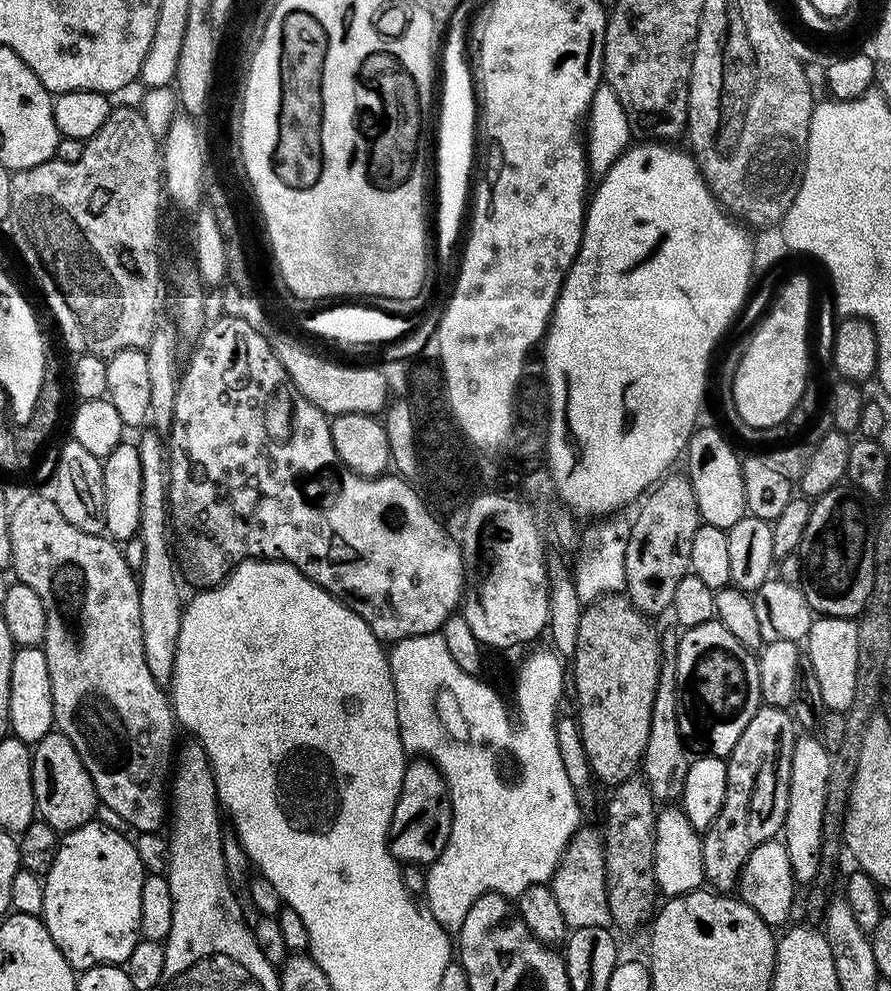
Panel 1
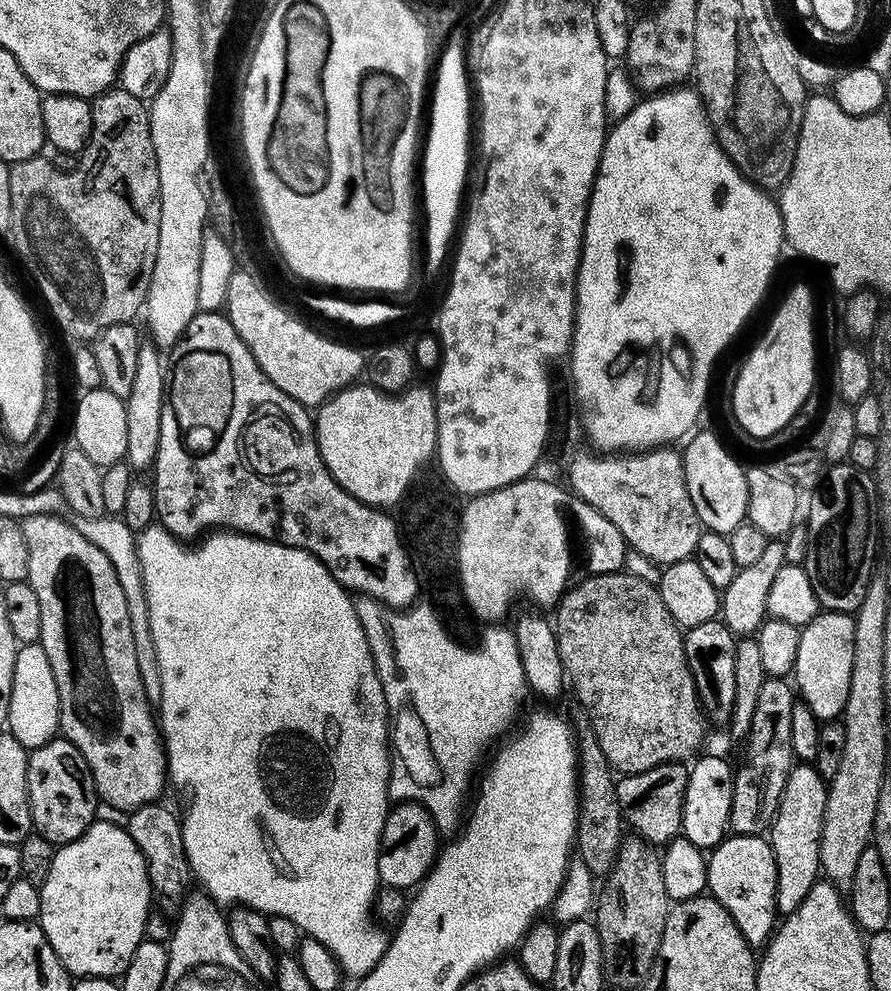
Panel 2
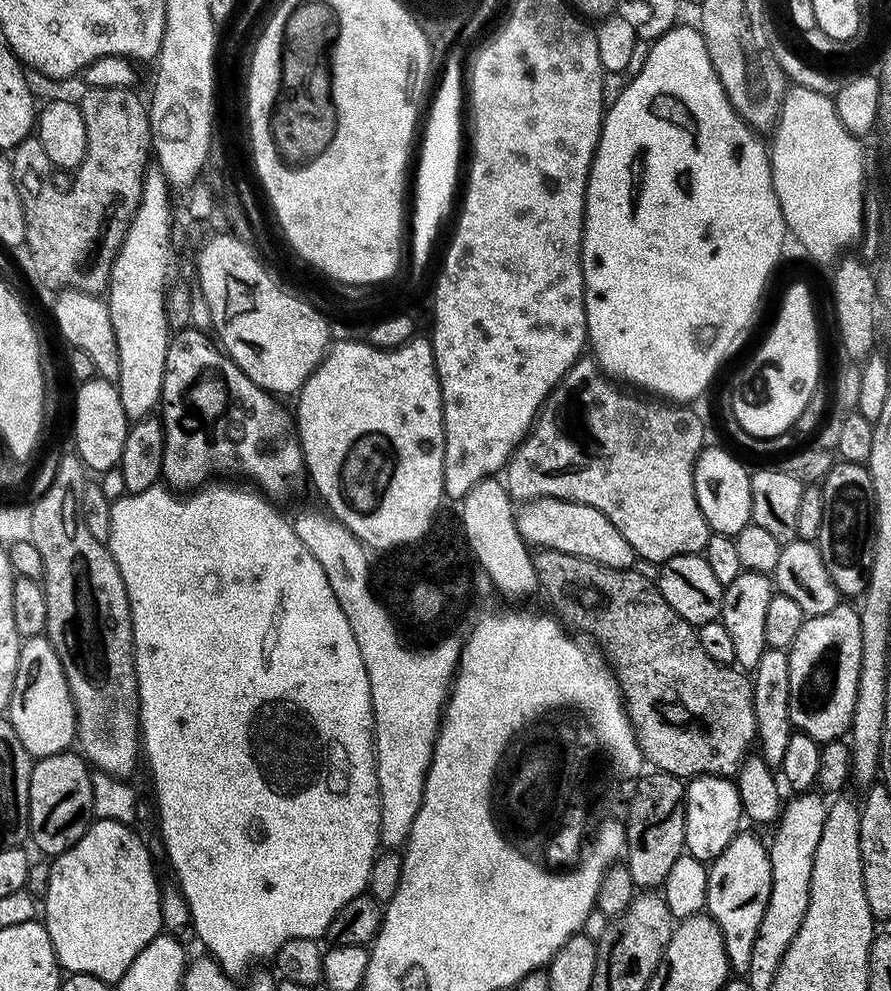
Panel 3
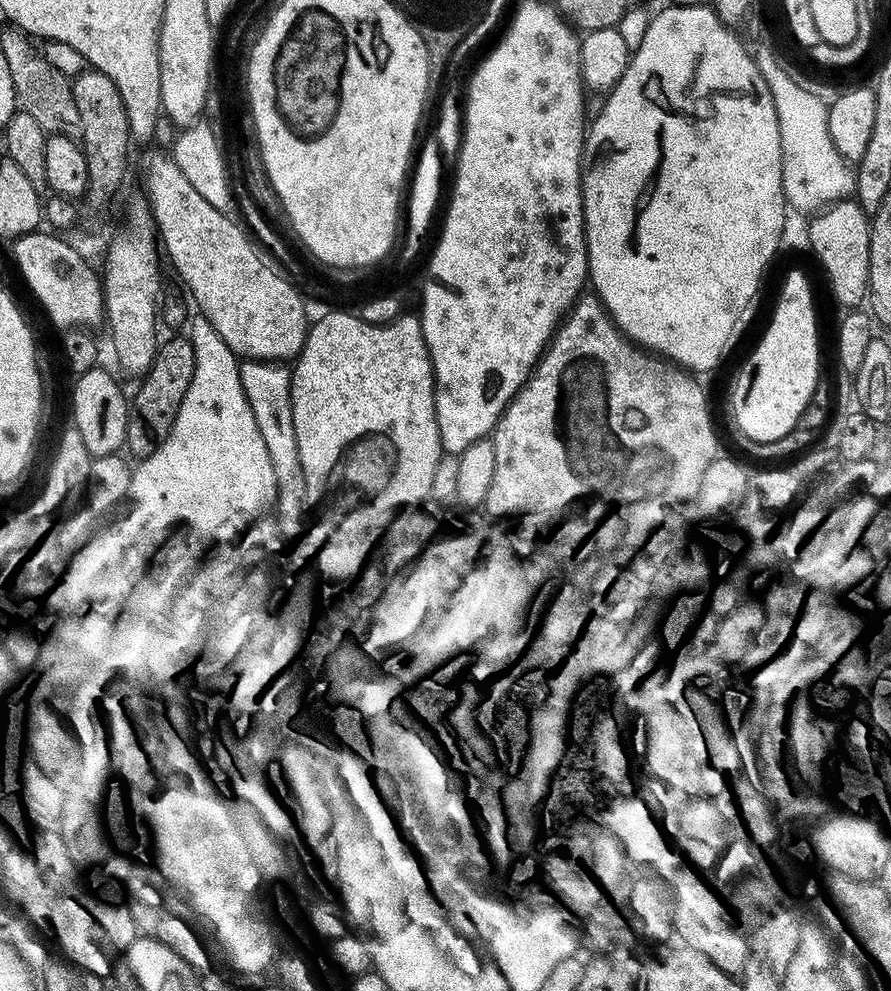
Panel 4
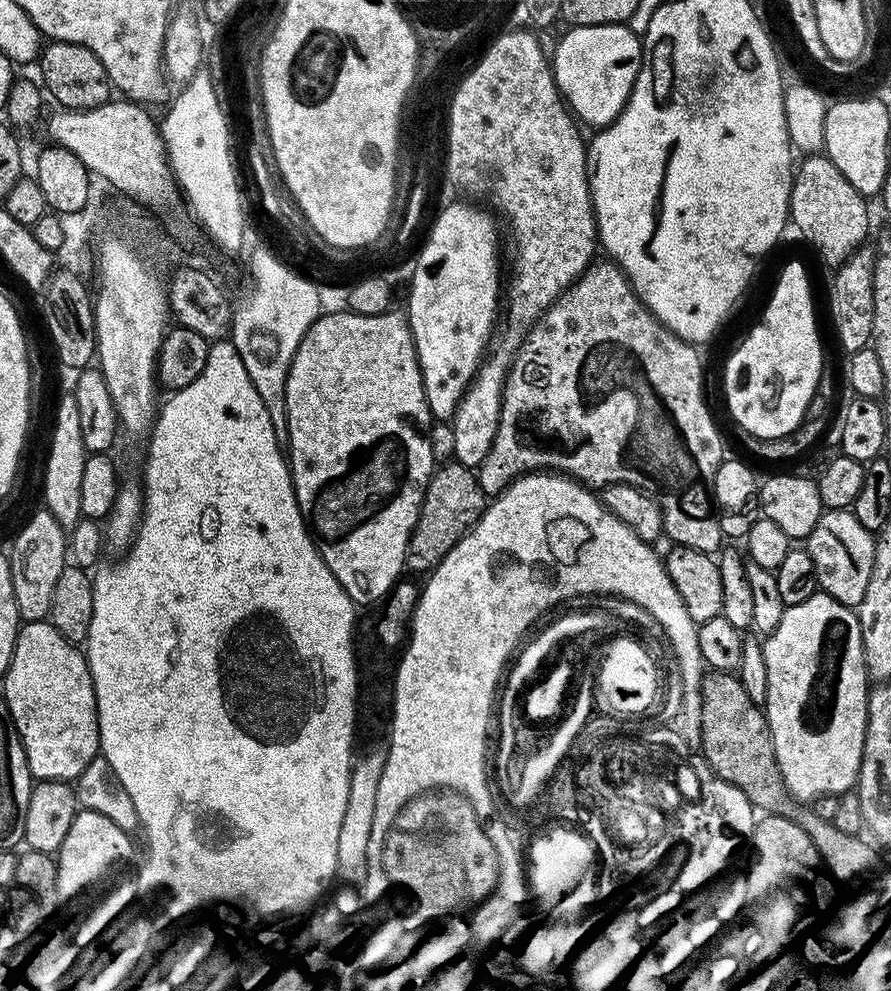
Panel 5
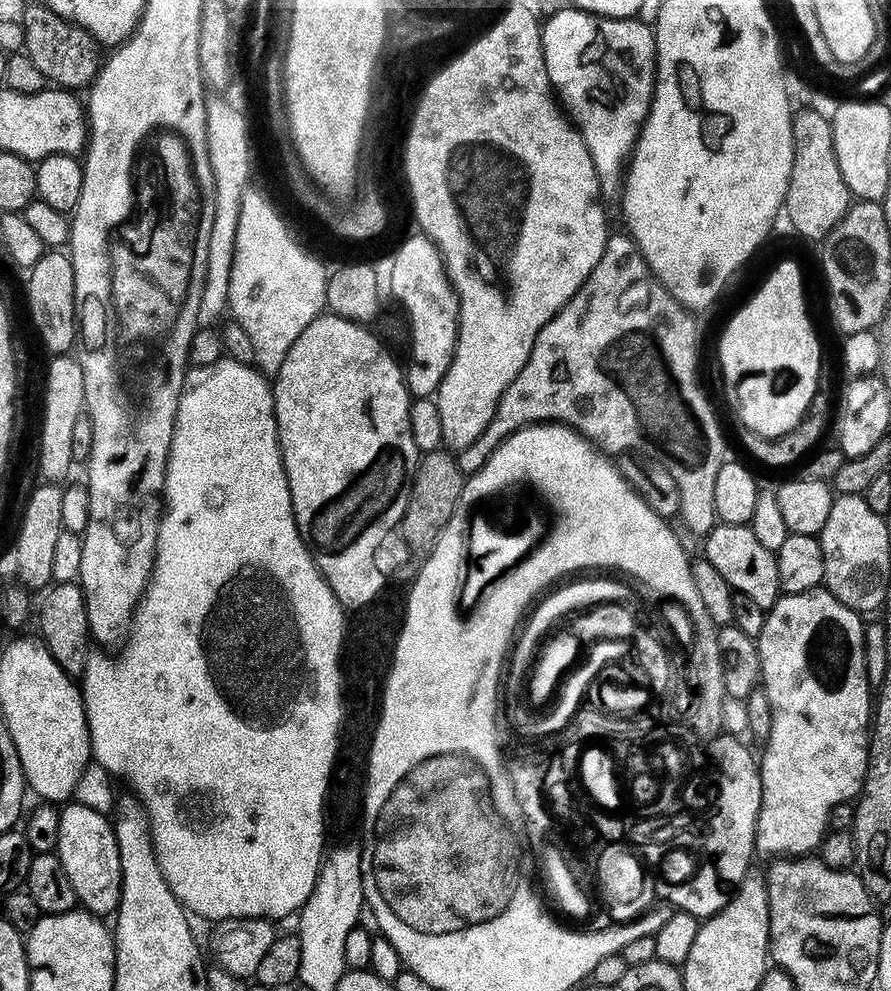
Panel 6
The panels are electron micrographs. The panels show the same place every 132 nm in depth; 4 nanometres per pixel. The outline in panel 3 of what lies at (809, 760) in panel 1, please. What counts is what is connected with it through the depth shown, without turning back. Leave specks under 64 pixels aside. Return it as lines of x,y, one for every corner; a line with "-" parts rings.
811,790
792,796
793,800
783,805
780,819
774,825
772,840
768,844
768,857
772,871
772,885
770,886
770,902
766,902
766,914
762,914
759,943
768,948
783,950
798,934
798,926
802,918
806,918
806,910
810,906
810,870
814,870
814,850
818,850
818,838
822,838
822,826
826,826
826,814
829,805
819,791

